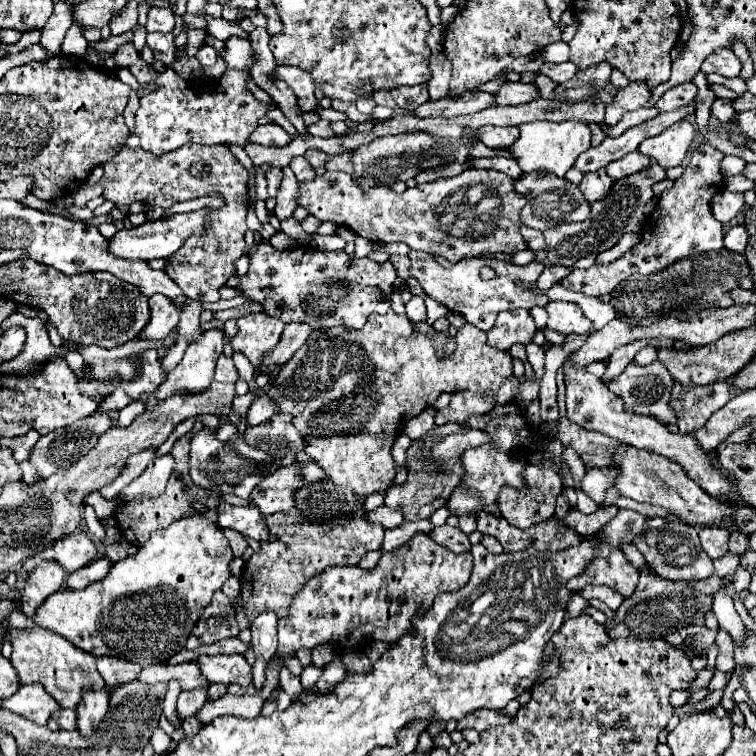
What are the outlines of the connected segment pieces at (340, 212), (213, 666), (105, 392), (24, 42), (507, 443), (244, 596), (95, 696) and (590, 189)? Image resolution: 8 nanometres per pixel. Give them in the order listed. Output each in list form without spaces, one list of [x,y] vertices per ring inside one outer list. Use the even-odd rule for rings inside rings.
[[[465,170],[455,178],[407,188],[403,194],[397,194],[387,186],[363,192],[353,180],[341,182],[341,176],[349,174],[325,172],[311,182],[299,184],[299,206],[307,208],[321,222],[345,226],[375,244],[405,242],[411,250],[435,252],[449,262],[495,252],[513,254],[527,248],[519,234],[519,214],[527,200],[515,192],[513,178],[503,172]]]
[[[241,654],[231,656],[197,656],[197,666],[201,668],[201,674],[207,682],[239,682],[241,686],[247,686],[251,682],[251,666]]]
[[[79,378],[79,384],[77,388],[81,388],[81,392],[93,400],[99,400],[101,396],[107,398],[109,394],[113,394],[113,390],[117,388],[117,384],[105,384],[105,382],[97,382],[97,380],[85,380],[85,378]]]
[[[33,30],[33,32],[25,32],[23,36],[21,36],[21,40],[15,44],[15,48],[11,48],[9,52],[19,52],[19,50],[23,50],[23,48],[27,48],[27,46],[31,46],[31,44],[35,44],[35,42],[39,42],[39,38],[41,38],[41,30]]]
[[[505,404],[505,406],[497,406],[493,408],[489,414],[485,416],[471,416],[467,426],[473,426],[473,428],[481,428],[485,432],[489,432],[491,436],[491,442],[489,444],[483,444],[479,448],[471,448],[463,454],[463,466],[465,466],[465,476],[463,476],[463,484],[477,490],[481,500],[485,504],[497,500],[499,496],[499,488],[503,484],[509,484],[513,488],[523,488],[523,478],[521,478],[521,472],[523,472],[523,464],[515,462],[513,458],[513,452],[517,448],[521,448],[521,440],[519,436],[515,434],[519,428],[525,428],[529,426],[527,420],[525,420],[525,414],[523,410],[519,410],[519,406],[515,404]]]
[[[331,480],[321,484],[313,484],[303,488],[293,496],[297,500],[295,508],[289,512],[277,512],[273,516],[265,516],[265,524],[269,524],[269,540],[261,542],[261,550],[253,554],[243,568],[241,576],[241,592],[231,600],[233,608],[243,608],[249,624],[261,612],[275,612],[279,618],[287,616],[291,596],[297,594],[305,580],[319,574],[327,566],[357,566],[361,556],[371,550],[379,550],[383,542],[383,526],[365,520],[365,508],[357,508],[357,494],[345,486],[335,486]]]
[[[87,690],[77,708],[77,732],[89,736],[89,732],[93,732],[97,724],[101,724],[101,718],[105,718],[107,704],[109,704],[109,692]]]
[[[601,168],[597,172],[589,172],[583,176],[583,182],[579,184],[585,200],[595,202],[602,200],[609,194],[609,190],[613,187],[614,180],[606,173],[605,168]]]

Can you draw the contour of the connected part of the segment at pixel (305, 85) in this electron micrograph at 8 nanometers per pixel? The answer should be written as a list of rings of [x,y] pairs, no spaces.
[[[277,66],[275,72],[273,72],[273,78],[283,80],[283,82],[289,84],[289,88],[295,92],[299,108],[303,112],[315,110],[315,106],[319,104],[317,98],[315,98],[313,78],[307,72],[303,72],[301,68],[295,68],[295,66]]]

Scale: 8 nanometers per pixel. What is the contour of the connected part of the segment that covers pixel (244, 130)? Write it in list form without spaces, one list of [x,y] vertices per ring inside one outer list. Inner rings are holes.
[[[127,42],[117,48],[113,54],[115,66],[129,66],[131,74],[141,84],[155,82],[159,86],[157,92],[141,98],[141,108],[135,112],[135,134],[141,138],[141,148],[153,152],[157,156],[181,148],[185,142],[201,142],[201,144],[235,144],[247,146],[253,128],[257,128],[257,120],[269,110],[269,106],[257,102],[253,94],[247,90],[247,72],[225,70],[223,78],[211,86],[211,94],[205,94],[199,84],[183,80],[173,68],[167,68],[163,74],[155,72],[149,64],[143,62],[133,42]]]

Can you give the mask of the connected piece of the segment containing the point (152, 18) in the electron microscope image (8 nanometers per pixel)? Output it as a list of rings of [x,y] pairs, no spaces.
[[[151,8],[147,14],[147,32],[161,32],[167,34],[175,26],[175,18],[167,8]]]

